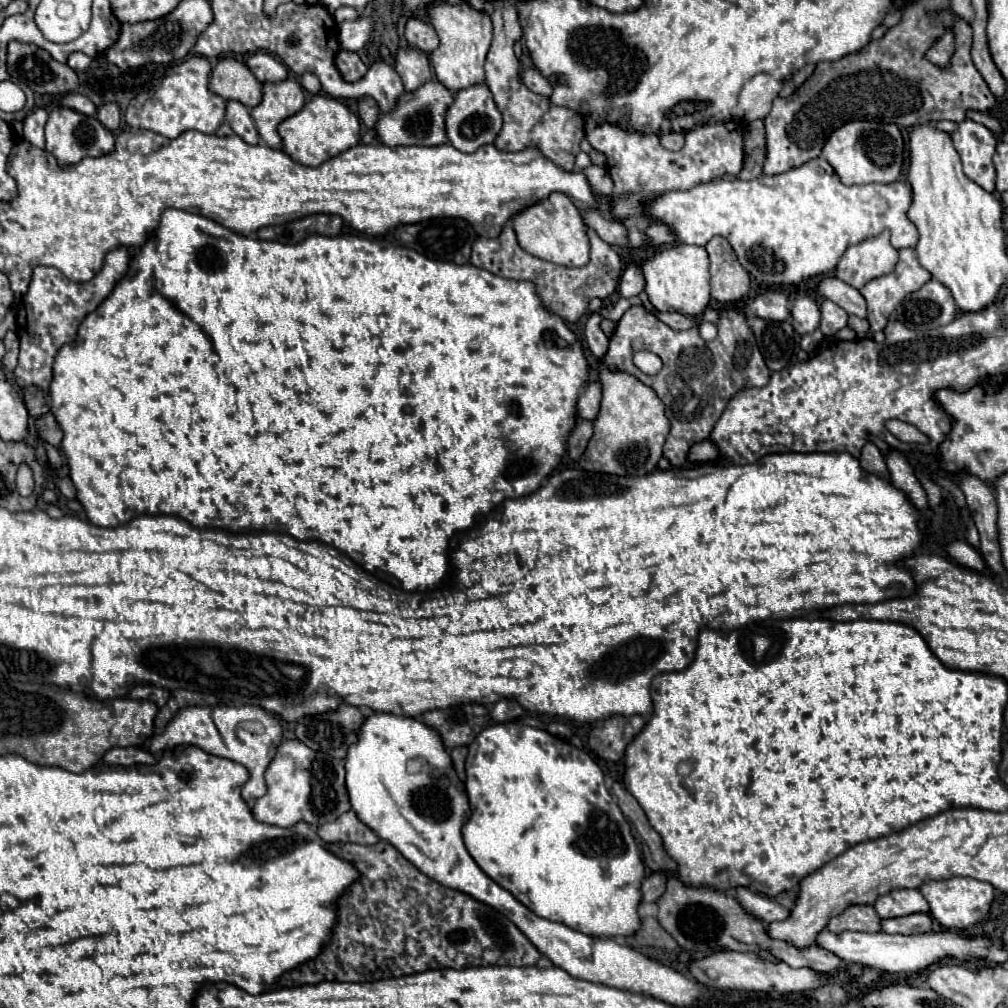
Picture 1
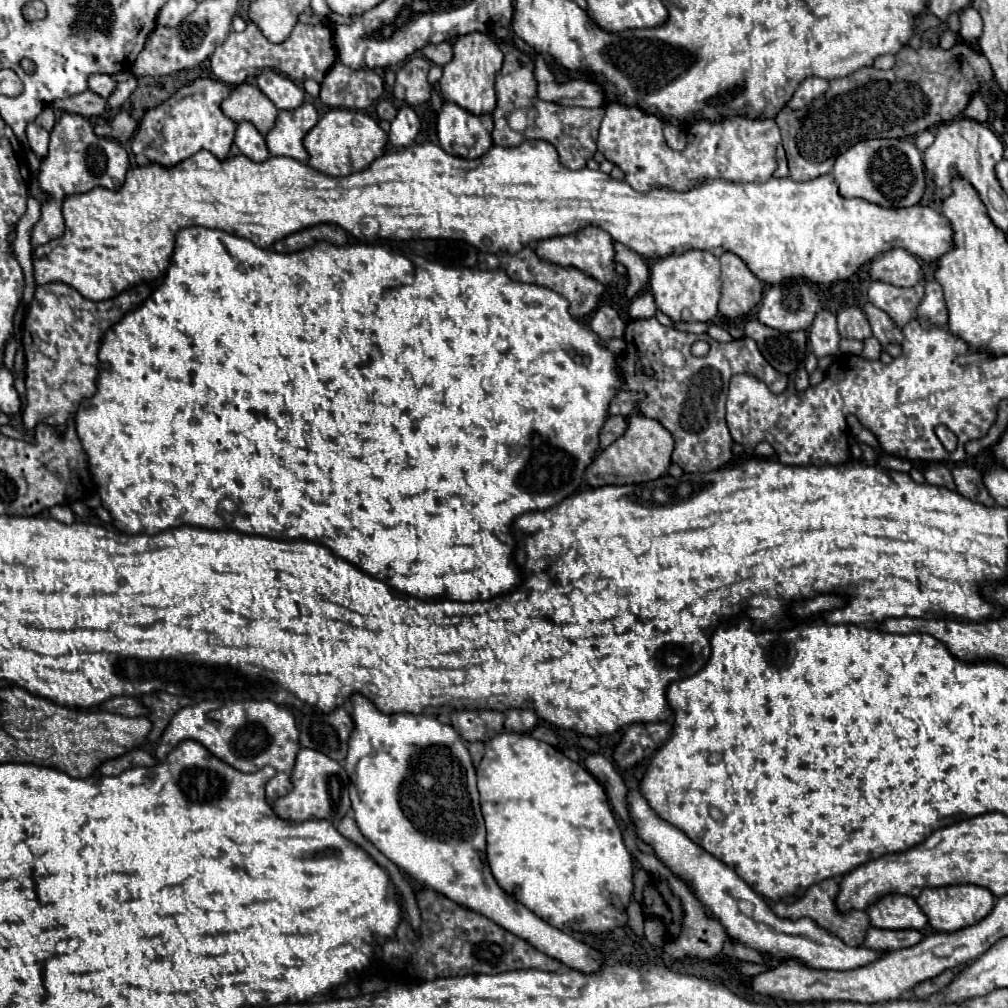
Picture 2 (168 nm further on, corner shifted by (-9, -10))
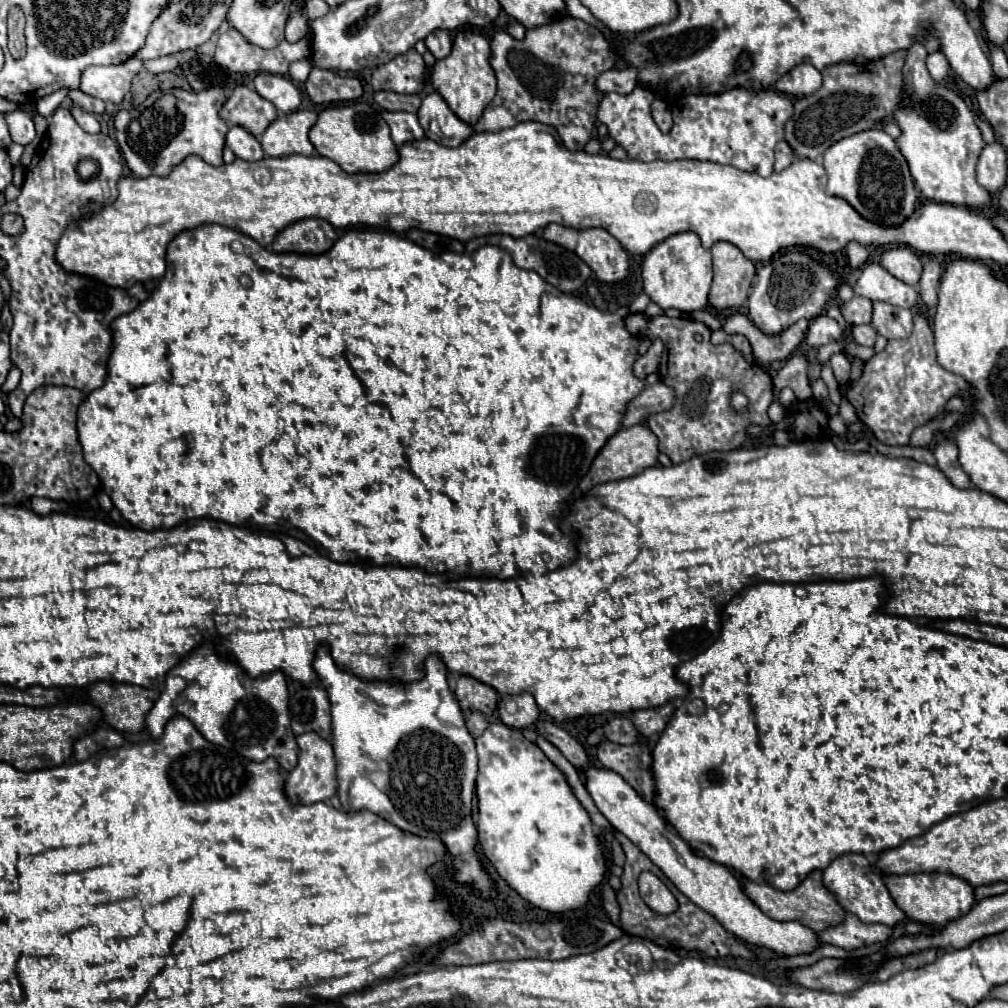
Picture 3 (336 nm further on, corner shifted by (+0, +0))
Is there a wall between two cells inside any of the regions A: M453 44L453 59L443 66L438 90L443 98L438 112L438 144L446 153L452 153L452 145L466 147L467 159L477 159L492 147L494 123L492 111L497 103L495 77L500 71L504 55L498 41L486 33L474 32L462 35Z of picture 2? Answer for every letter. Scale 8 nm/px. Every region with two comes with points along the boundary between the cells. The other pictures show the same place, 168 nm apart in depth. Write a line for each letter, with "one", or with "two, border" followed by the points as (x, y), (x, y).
A: two, border (443, 102), (453, 102), (473, 114), (490, 114)

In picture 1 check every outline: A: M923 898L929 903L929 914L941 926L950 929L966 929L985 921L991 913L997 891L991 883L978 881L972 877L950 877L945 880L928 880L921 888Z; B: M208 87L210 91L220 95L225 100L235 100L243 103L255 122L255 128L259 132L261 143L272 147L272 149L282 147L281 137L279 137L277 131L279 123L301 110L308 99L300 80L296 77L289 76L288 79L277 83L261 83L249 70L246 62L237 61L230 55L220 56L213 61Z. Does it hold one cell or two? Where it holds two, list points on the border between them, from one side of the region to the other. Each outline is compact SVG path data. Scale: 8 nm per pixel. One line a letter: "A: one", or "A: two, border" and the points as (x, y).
A: one
B: two, border (262, 83), (260, 100), (249, 110)

